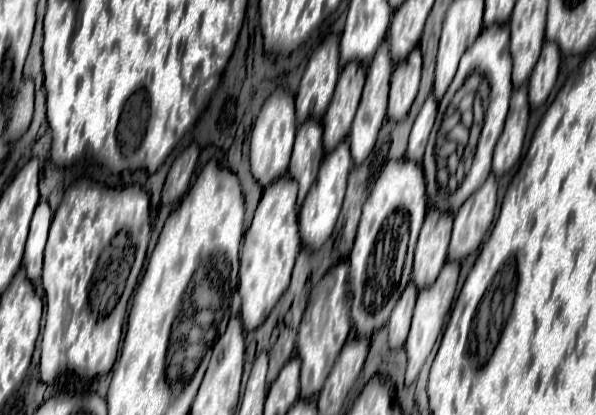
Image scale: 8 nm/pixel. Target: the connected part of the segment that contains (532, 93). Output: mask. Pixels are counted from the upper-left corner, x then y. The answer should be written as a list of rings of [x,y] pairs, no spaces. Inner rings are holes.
[[[545,43],[541,49],[541,57],[529,77],[529,103],[533,109],[543,105],[555,85],[559,71],[559,49],[553,43]]]

